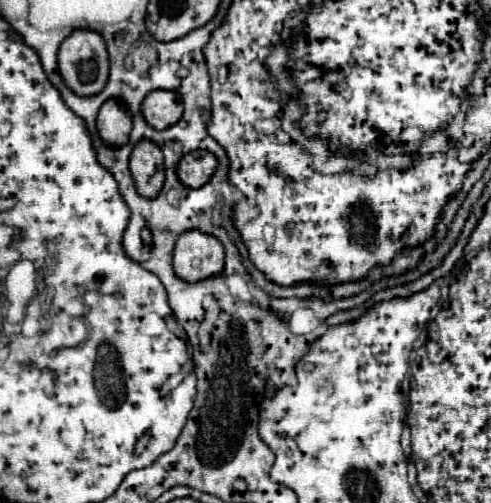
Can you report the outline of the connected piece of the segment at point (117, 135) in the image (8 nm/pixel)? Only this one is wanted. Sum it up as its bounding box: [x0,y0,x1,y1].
[96,99,132,147]

